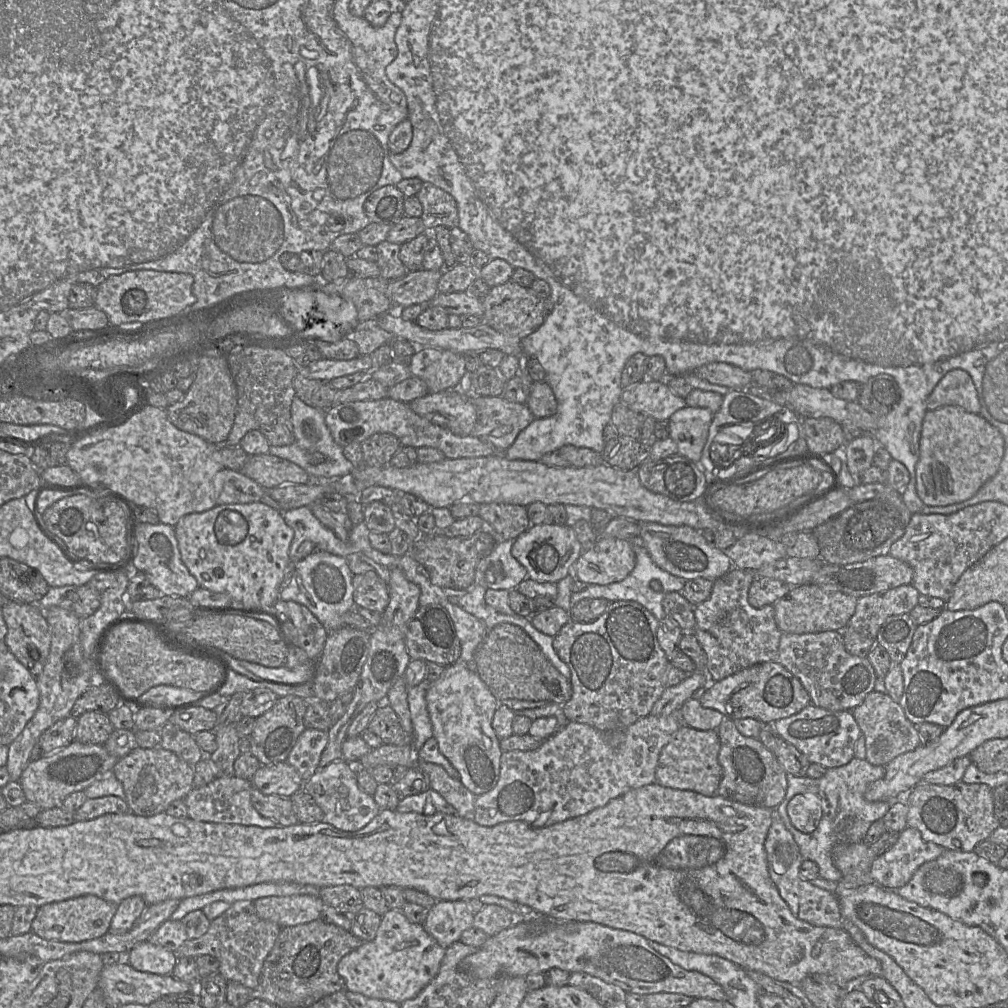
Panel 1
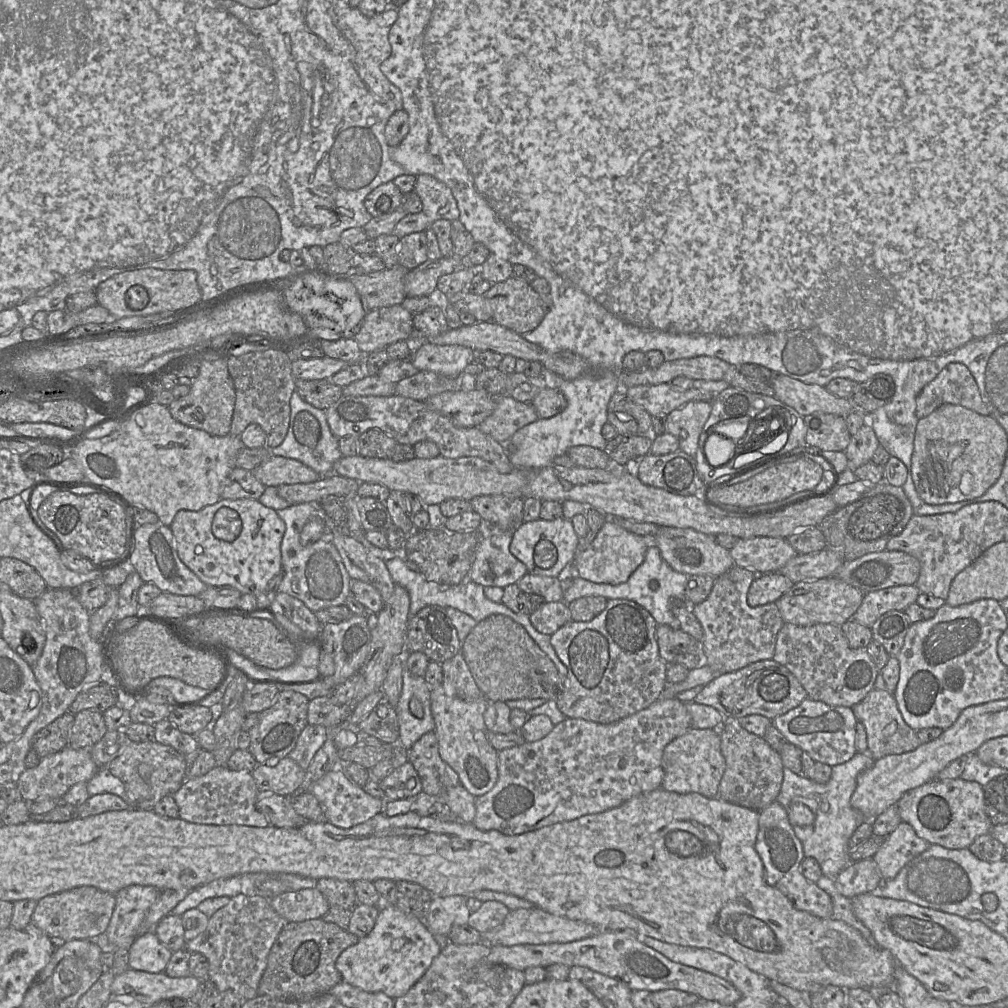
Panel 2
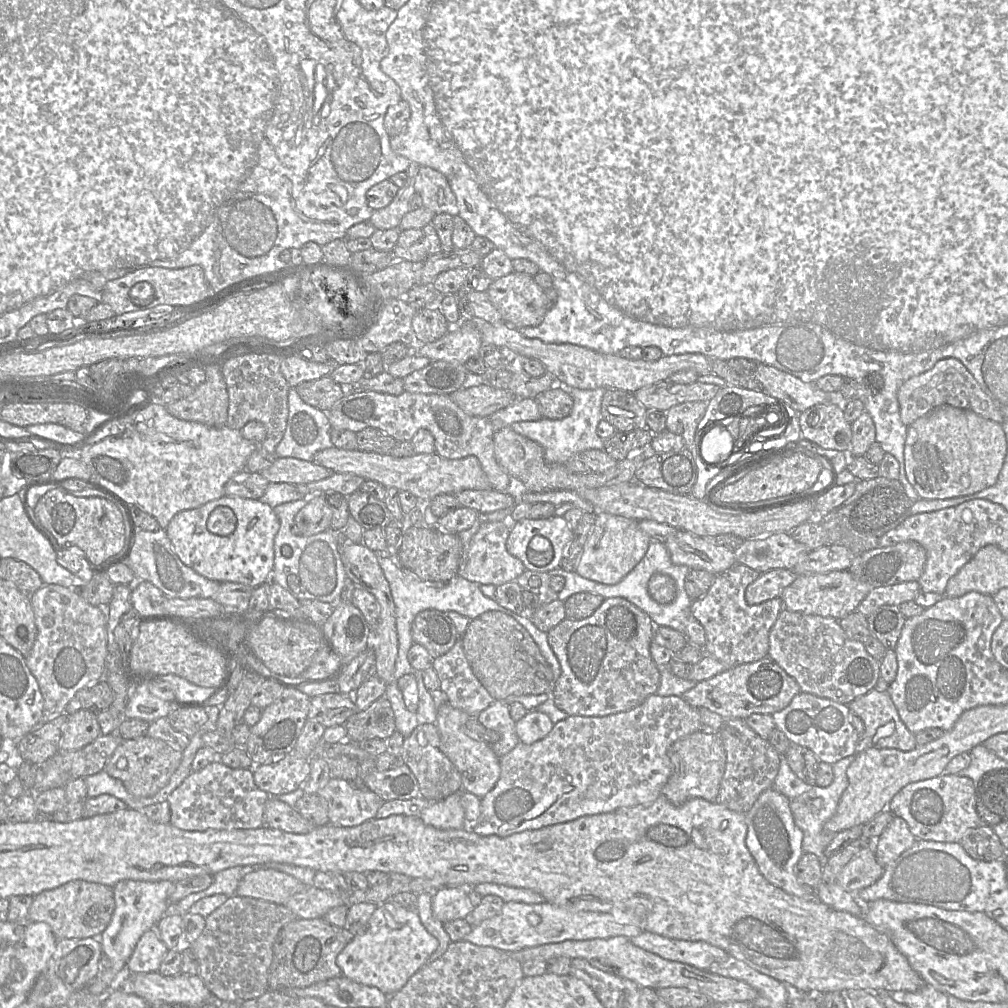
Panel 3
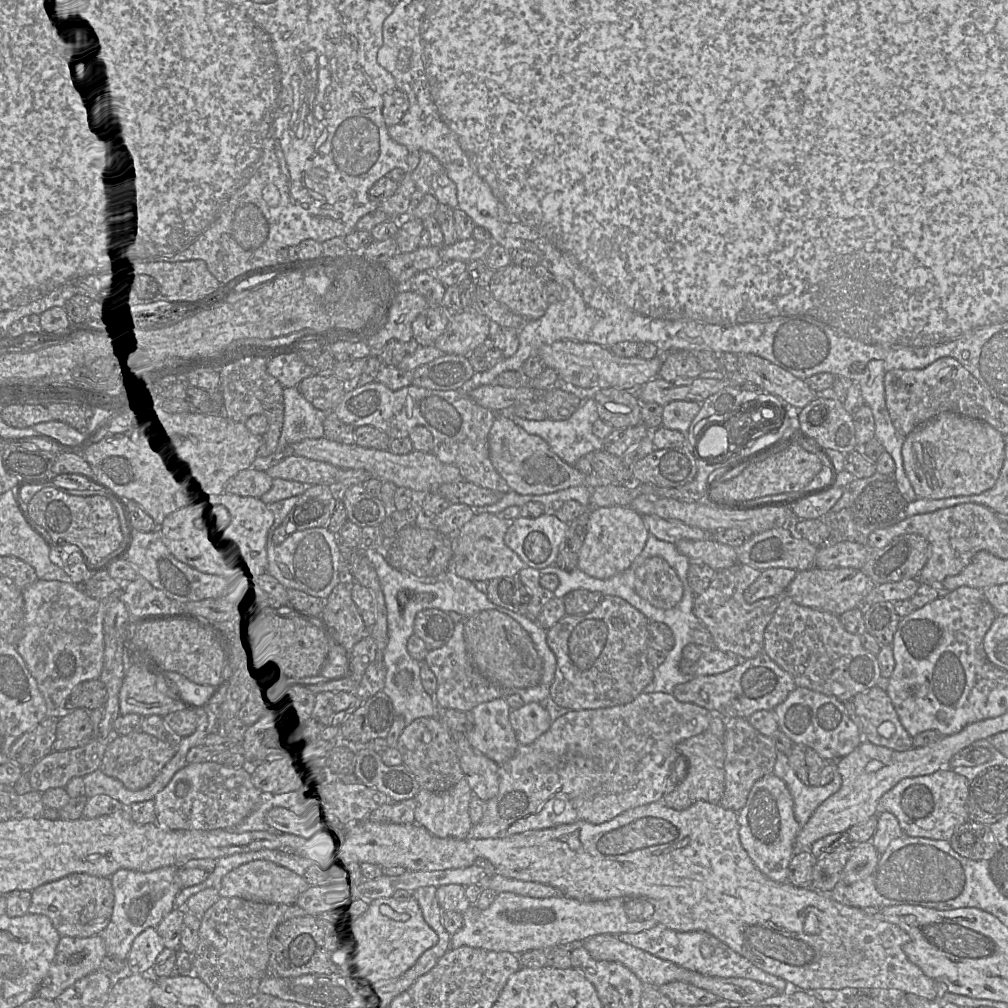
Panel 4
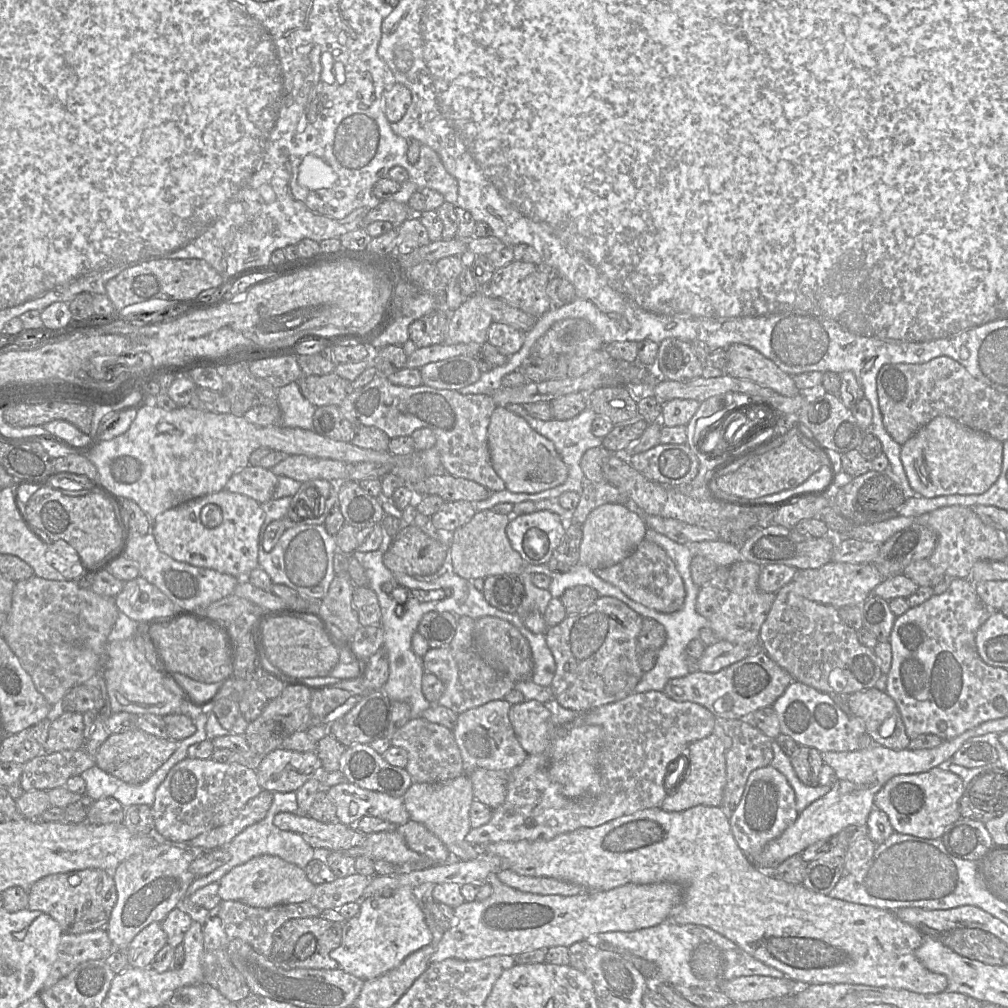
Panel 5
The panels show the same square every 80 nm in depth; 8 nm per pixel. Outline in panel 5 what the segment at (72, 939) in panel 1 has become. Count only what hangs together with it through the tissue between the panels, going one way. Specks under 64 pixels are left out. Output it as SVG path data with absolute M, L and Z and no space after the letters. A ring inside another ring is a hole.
M88 868L51 874L36 881L29 888L28 909L51 916L63 933L82 934L105 928L117 901L112 871Z

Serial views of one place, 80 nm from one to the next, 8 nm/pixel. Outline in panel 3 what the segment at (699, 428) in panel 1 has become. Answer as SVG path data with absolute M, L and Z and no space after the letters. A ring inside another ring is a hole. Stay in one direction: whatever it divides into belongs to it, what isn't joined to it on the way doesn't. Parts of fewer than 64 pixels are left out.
M684 402L666 412L666 429L683 437L685 448L694 442L697 426L703 418L708 402Z

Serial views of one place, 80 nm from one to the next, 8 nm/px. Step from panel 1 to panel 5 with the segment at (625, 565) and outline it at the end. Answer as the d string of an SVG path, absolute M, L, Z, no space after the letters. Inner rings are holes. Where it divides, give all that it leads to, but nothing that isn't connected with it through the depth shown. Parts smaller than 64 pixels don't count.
M604 504L591 511L582 524L579 561L593 571L612 566L628 557L645 539L647 527L643 516L624 504Z

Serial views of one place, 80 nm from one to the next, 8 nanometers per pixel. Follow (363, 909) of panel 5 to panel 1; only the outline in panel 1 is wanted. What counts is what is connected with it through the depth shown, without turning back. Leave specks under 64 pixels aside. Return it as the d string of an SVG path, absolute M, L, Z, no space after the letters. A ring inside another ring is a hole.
M389 909L381 917L375 938L346 954L339 961L337 972L344 979L346 990L401 1004L417 996L434 979L444 955L445 949L425 930L423 925L410 922L401 910Z

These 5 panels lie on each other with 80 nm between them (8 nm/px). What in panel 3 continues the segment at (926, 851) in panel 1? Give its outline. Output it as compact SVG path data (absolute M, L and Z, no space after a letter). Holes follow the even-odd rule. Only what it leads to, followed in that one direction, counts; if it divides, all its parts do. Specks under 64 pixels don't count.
M894 816L881 835L874 840L877 861L885 867L909 849L916 840L907 822L899 816Z

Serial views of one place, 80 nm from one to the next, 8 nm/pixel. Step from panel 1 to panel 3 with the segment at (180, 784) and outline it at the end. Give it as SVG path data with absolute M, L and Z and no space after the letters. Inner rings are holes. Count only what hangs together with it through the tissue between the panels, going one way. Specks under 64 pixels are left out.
M148 735L121 740L106 763L104 770L123 782L125 788L135 797L151 797L167 785L182 760L182 751L167 742Z

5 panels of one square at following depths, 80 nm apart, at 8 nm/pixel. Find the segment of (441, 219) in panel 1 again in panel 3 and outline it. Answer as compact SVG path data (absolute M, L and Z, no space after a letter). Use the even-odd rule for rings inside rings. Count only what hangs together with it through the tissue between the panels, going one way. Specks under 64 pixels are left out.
M420 166L414 178L414 187L423 200L423 206L434 214L458 215L454 192L444 174L429 166Z

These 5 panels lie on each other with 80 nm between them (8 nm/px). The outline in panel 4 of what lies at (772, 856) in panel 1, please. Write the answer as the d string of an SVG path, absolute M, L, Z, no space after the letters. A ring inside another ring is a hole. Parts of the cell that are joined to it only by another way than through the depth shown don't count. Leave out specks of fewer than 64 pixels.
M774 773L756 781L749 792L745 806L738 812L738 823L741 844L756 867L775 882L787 882L788 866L795 854L795 841L801 826L795 818L794 801L785 782Z

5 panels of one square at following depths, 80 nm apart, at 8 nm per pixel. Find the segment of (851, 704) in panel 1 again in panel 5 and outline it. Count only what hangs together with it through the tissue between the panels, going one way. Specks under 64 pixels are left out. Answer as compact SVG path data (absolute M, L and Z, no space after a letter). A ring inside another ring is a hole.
M791 581L776 593L763 622L761 649L796 681L829 695L852 694L875 687L882 672L874 650L858 640L857 631L840 618L839 609L811 601L795 589Z

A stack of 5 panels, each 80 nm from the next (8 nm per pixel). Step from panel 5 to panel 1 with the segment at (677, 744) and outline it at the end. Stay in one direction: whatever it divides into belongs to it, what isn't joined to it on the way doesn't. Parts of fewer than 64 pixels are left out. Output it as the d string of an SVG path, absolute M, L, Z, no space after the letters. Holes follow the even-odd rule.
M680 711L664 716L649 714L626 727L623 743L614 748L606 742L608 732L599 731L588 724L568 721L543 740L537 749L502 753L499 778L491 790L476 796L473 820L486 827L509 821L523 821L531 827L543 828L587 814L631 789L654 783L661 750L682 724Z

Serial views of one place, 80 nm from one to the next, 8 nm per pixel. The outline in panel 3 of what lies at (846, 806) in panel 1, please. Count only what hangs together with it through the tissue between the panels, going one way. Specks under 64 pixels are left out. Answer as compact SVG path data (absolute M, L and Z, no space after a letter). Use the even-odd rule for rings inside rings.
M855 754L842 758L832 764L834 777L832 783L827 787L820 787L817 784L811 785L804 782L792 771L785 756L782 756L780 760L778 774L772 788L789 799L794 822L803 832L803 851L815 854L822 862L827 859L825 856L826 847L837 834L825 832L824 824L836 812L840 798L848 786L846 772L854 757Z

